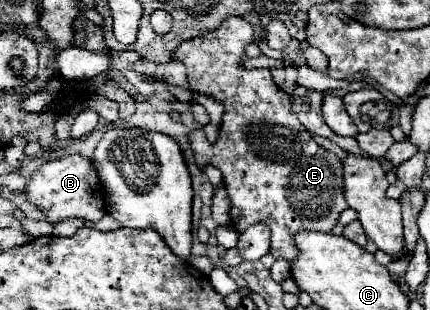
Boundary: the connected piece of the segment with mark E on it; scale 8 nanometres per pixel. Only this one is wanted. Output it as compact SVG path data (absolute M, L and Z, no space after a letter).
M233 16L227 18L227 22L221 24L217 30L209 32L209 36L181 42L173 52L173 60L179 60L187 66L187 78L193 92L203 90L207 92L207 96L219 100L225 106L219 138L215 144L209 144L207 156L201 156L201 130L191 132L189 140L195 152L195 160L201 168L205 164L213 164L223 172L223 180L231 198L231 224L237 228L237 232L243 232L255 222L267 222L273 234L271 254L275 258L291 262L297 254L293 246L295 232L331 232L339 220L339 214L347 208L347 202L343 198L343 170L341 160L333 152L323 150L299 122L297 114L291 108L291 96L273 82L271 72L267 68L245 70L241 66L241 58L245 58L243 50L249 42L253 42L253 26L247 20Z

